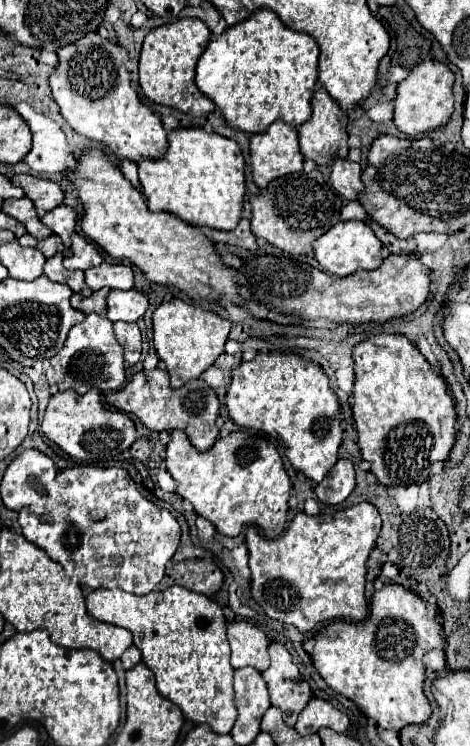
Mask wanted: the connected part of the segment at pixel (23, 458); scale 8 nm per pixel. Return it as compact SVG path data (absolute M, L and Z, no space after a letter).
M25 450L5 470L1 480L3 504L13 512L19 512L29 504L37 504L55 476L57 466L47 454L39 450Z

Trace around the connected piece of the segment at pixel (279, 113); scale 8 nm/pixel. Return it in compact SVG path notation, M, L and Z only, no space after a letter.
M259 8L247 20L225 28L221 36L209 42L197 62L195 84L221 108L227 124L233 128L257 134L265 132L267 126L275 120L283 120L291 126L301 126L311 118L311 96L317 82L317 56L319 46L311 36L285 28L273 10Z

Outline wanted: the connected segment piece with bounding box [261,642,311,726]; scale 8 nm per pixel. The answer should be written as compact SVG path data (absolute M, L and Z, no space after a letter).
M271 642L269 656L271 666L261 676L269 686L271 704L281 708L289 726L295 726L299 712L307 706L311 698L311 688L305 680L301 680L299 670L283 644Z

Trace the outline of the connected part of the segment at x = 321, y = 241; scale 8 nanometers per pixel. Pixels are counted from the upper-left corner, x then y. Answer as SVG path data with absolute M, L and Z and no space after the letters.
M339 222L337 226L329 228L323 236L319 236L313 242L315 258L323 272L335 274L335 276L349 276L355 270L375 270L383 258L381 258L381 242L373 234L367 222Z

